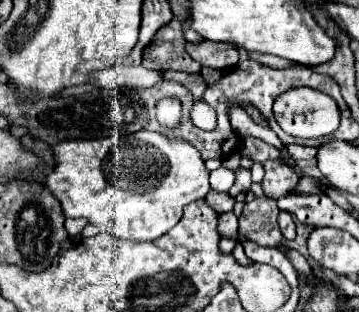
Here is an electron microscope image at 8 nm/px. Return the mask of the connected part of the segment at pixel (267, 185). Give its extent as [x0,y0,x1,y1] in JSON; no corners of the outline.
[262,161,298,199]

